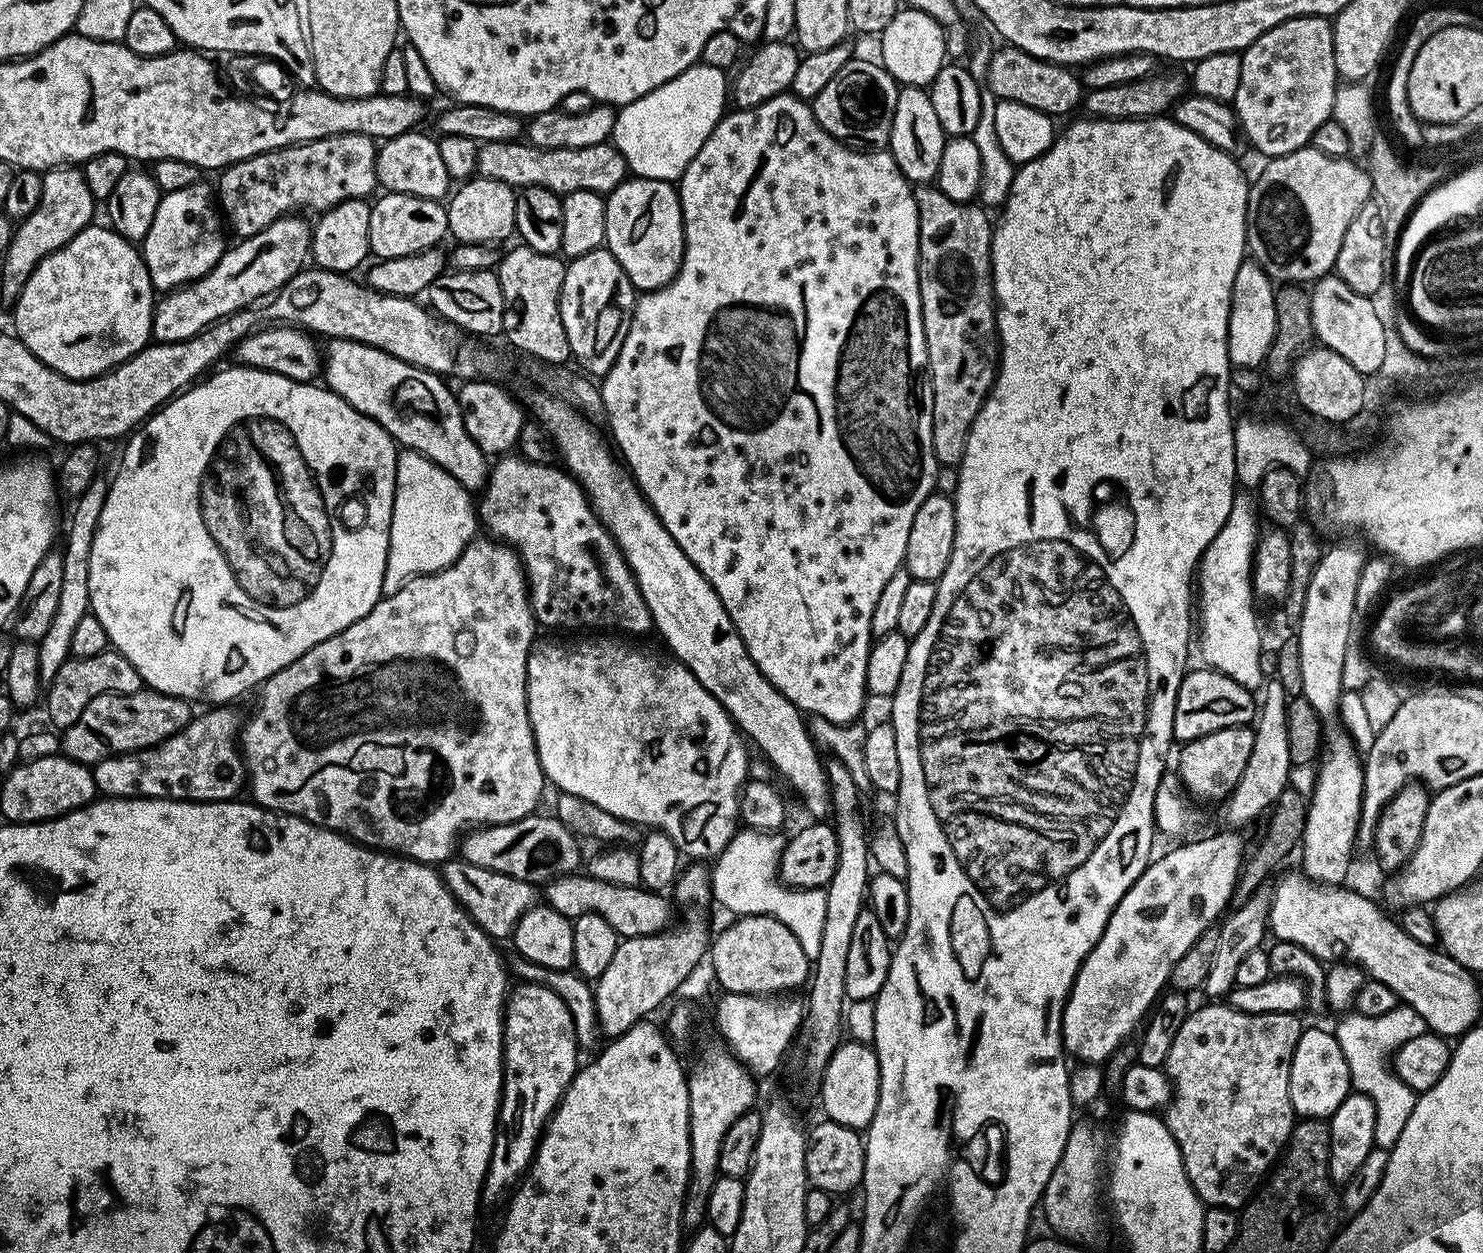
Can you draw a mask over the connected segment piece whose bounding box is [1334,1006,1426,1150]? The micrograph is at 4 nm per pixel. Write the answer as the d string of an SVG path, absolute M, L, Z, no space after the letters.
M1397 1006L1390 1010L1390 1014L1378 1014L1378 1018L1348 1014L1341 1020L1344 1021L1334 1028L1334 1035L1338 1046L1342 1046L1342 1054L1346 1054L1352 1087L1374 1102L1376 1147L1390 1150L1398 1142L1398 1134L1402 1134L1406 1127L1406 1118L1414 1114L1417 1098L1417 1093L1397 1078L1390 1061L1403 1044L1410 1042L1410 1038L1418 1038L1426 1031L1424 1019L1410 1007Z

